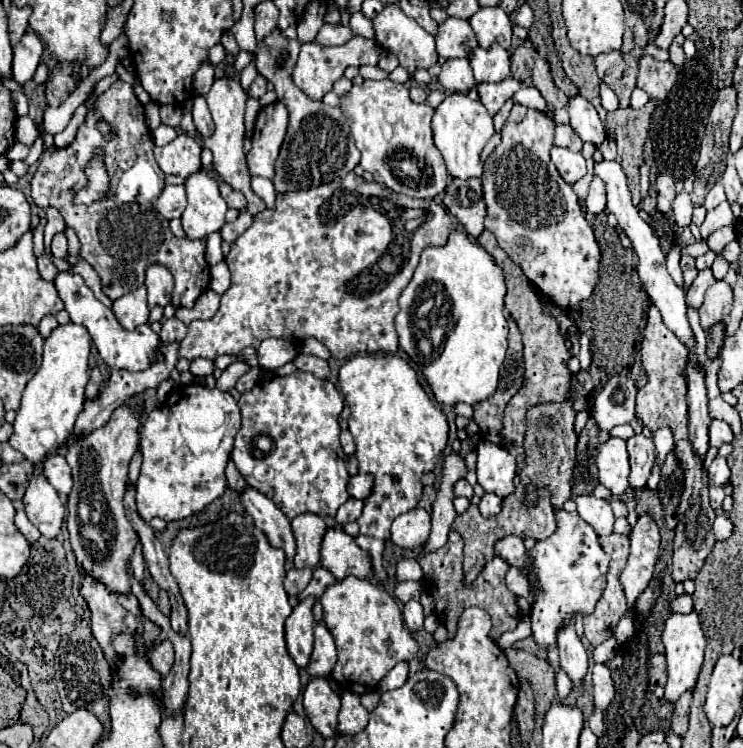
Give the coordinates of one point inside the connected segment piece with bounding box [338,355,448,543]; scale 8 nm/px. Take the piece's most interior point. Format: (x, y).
(390, 411)

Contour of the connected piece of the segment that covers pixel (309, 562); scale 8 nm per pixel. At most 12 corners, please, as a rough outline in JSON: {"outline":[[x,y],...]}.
{"outline":[[304,513],[292,519],[296,569],[320,563],[326,523]]}

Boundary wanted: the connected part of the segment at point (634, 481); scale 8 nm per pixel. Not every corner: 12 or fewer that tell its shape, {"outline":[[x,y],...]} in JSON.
{"outline":[[628,439],[629,485],[642,489],[654,465],[654,443]]}

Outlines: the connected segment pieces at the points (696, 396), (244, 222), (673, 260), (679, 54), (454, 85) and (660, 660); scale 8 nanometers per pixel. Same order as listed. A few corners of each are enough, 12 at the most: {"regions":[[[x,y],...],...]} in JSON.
{"regions":[[[694,361],[688,375],[688,429],[694,455],[708,451],[708,397]],[[240,215],[224,223],[220,235],[226,243],[234,243],[240,233],[250,227],[252,215]],[[680,247],[668,253],[668,273],[678,287],[684,289],[680,269]],[[676,35],[670,45],[670,61],[684,65],[684,35]],[[468,59],[444,61],[438,79],[448,93],[476,85]],[[652,657],[648,675],[652,685],[666,685],[666,659]]]}

